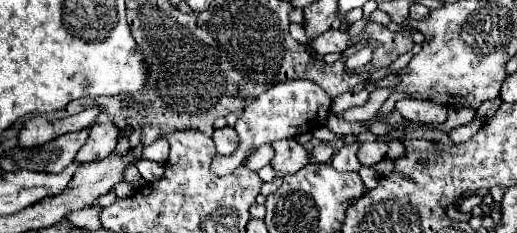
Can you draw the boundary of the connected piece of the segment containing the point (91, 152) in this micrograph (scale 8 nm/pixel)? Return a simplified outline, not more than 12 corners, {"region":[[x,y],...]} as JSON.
{"region":[[113,121],[97,123],[75,161],[109,157],[117,145]]}

